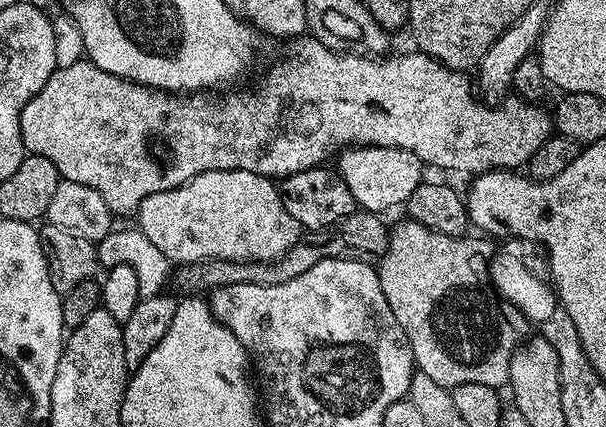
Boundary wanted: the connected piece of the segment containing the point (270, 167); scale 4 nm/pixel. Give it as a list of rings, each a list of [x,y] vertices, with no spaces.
[[[299,36],[289,43],[290,52],[295,59],[286,60],[279,64],[270,74],[268,80],[255,92],[252,96],[232,96],[228,100],[220,100],[216,104],[212,104],[206,100],[188,100],[186,96],[179,96],[177,93],[170,92],[167,93],[165,90],[156,90],[153,86],[141,86],[138,82],[132,82],[128,78],[121,78],[120,76],[112,76],[108,72],[104,72],[104,68],[96,68],[96,64],[89,60],[83,60],[72,64],[72,68],[58,68],[55,70],[53,76],[48,80],[48,84],[44,84],[44,88],[40,88],[40,92],[36,92],[36,96],[32,96],[32,100],[28,100],[28,104],[24,109],[22,109],[22,115],[20,116],[20,130],[24,136],[24,144],[26,145],[27,151],[29,153],[35,154],[36,156],[44,156],[48,160],[52,160],[52,164],[56,164],[59,175],[67,182],[75,182],[76,184],[84,184],[88,188],[92,188],[96,192],[100,192],[100,196],[104,196],[104,204],[108,204],[110,213],[115,216],[121,216],[121,214],[130,214],[133,215],[137,211],[139,204],[144,201],[148,196],[152,196],[156,192],[164,192],[165,190],[171,190],[176,188],[180,184],[184,184],[188,180],[192,180],[196,176],[200,176],[204,172],[209,170],[243,170],[244,172],[256,172],[257,174],[263,174],[265,178],[272,178],[275,180],[281,180],[287,178],[290,174],[295,174],[296,172],[304,172],[305,170],[312,170],[323,165],[322,162],[326,157],[331,154],[331,156],[337,155],[339,152],[347,149],[353,148],[356,146],[395,146],[401,150],[407,150],[412,152],[415,156],[420,159],[427,167],[435,166],[438,170],[455,170],[458,174],[470,174],[469,176],[477,176],[480,174],[486,173],[487,170],[513,170],[517,171],[519,168],[525,167],[529,163],[530,158],[536,152],[536,148],[540,148],[540,144],[544,144],[544,140],[548,140],[552,136],[552,118],[549,113],[546,114],[541,110],[541,105],[535,104],[533,101],[526,101],[519,96],[510,96],[505,100],[499,101],[494,105],[487,105],[485,101],[479,100],[476,97],[475,87],[472,85],[471,79],[470,82],[465,73],[460,70],[453,70],[448,68],[443,62],[438,62],[435,58],[429,58],[427,54],[421,52],[413,52],[414,54],[398,54],[395,58],[390,58],[391,56],[363,56],[360,54],[352,54],[349,52],[343,52],[341,50],[329,50],[320,40],[316,40],[312,36]]]

